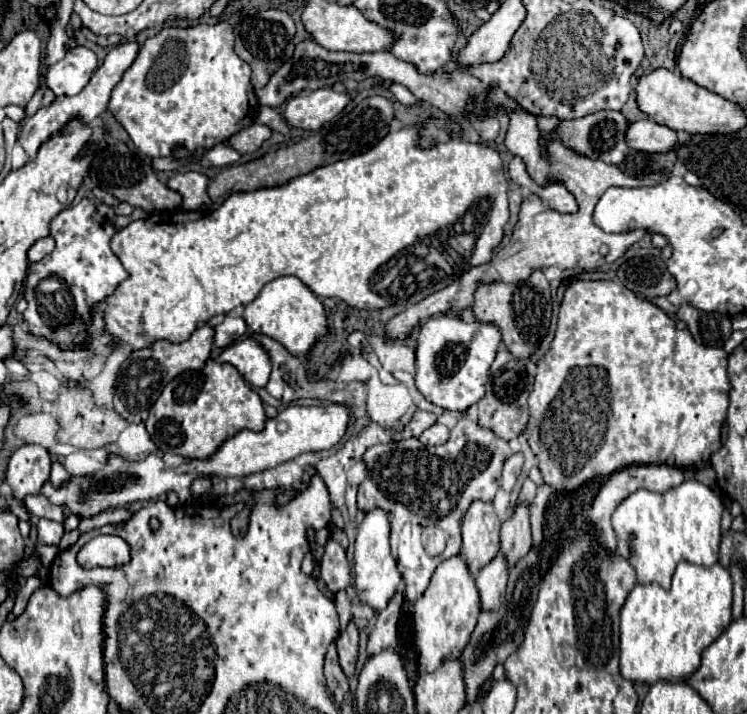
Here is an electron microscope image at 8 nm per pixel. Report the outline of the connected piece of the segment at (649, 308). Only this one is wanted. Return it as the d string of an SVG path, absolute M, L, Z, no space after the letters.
M577 280L569 284L565 290L565 300L561 302L559 310L555 340L551 342L549 352L537 362L537 378L529 394L529 410L531 410L531 418L527 424L529 446L539 460L539 470L543 472L545 484L559 494L575 490L593 476L609 476L631 464L667 464L683 470L695 470L697 466L709 462L711 454L721 446L721 426L727 416L729 390L731 386L727 380L727 352L723 348L707 348L697 344L691 332L687 328L677 330L675 322L661 308L657 308L653 302L645 298L637 298L635 292L627 290L625 286L613 280L595 280L595 282Z

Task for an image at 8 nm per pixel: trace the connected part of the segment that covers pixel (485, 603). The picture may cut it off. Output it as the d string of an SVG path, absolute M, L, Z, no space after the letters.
M503 556L493 558L475 578L477 588L479 588L479 602L481 602L481 610L489 610L493 612L495 608L499 608L499 604L503 604L503 596L505 596L505 586L507 586L507 564L503 560Z

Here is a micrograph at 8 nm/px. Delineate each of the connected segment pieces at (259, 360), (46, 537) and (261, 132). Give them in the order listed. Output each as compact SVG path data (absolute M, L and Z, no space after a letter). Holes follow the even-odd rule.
M251 338L227 346L221 352L219 362L227 362L235 366L239 374L255 388L263 388L269 382L269 374L271 374L269 356L263 350L263 346Z
M41 518L37 522L37 530L39 530L41 544L59 544L59 540L63 536L63 524L53 522L53 520L45 520L45 518Z
M251 124L249 128L243 128L241 132L237 132L235 136L231 136L229 140L235 140L235 148L243 154L251 154L255 152L267 138L271 136L271 128L261 126L261 124ZM247 146L247 148L245 148Z

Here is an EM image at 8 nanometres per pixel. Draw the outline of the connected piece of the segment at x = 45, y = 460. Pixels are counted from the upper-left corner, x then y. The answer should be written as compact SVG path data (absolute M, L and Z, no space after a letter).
M27 444L19 448L7 468L7 484L17 500L23 500L27 494L39 494L41 486L49 480L51 458L47 448L39 444Z

